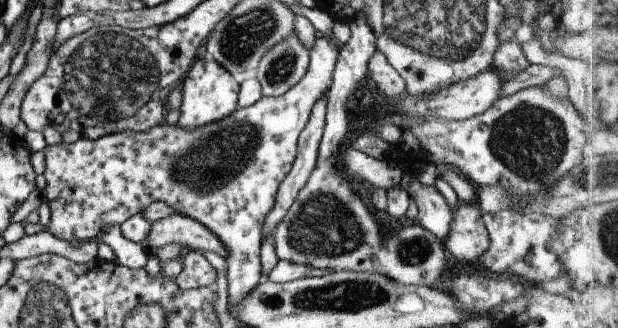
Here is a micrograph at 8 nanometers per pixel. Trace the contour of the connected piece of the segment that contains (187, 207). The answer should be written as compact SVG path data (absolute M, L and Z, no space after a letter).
M325 36L322 39L316 39L309 51L309 67L307 73L296 83L287 93L276 98L272 96L262 96L262 98L250 107L238 107L235 113L232 113L228 118L222 119L220 122L209 124L208 126L194 129L184 130L177 125L169 126L165 121L157 127L152 127L148 132L134 132L122 131L120 133L114 132L104 135L96 141L90 141L87 137L82 137L76 143L58 143L51 145L48 143L47 147L43 150L45 156L45 169L43 177L45 178L45 187L42 191L43 200L48 203L51 208L52 218L51 225L46 228L47 231L54 235L57 239L66 240L68 242L76 240L79 242L88 242L99 238L100 233L106 228L113 225L121 225L126 219L129 219L135 214L142 213L145 208L148 208L153 202L163 202L170 205L179 214L186 215L205 227L208 227L216 235L229 252L229 257L226 259L228 267L228 303L230 305L240 305L260 283L263 277L261 267L261 244L263 243L263 228L270 214L270 211L275 207L279 186L284 182L286 175L293 169L296 157L298 154L299 138L309 121L310 113L316 101L329 91L335 64L339 55L339 48L333 39L327 39Z

